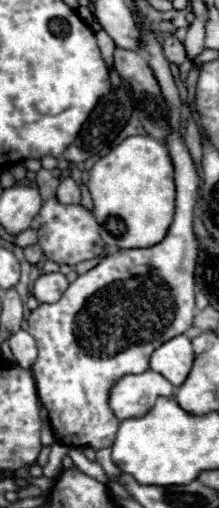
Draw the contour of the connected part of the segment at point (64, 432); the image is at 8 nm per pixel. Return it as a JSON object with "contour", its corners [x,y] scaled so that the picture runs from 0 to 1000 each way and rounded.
{"contour":[[[630,45],[630,53],[639,53],[648,96],[676,108],[676,128],[694,132],[712,159],[731,163],[731,179],[776,211],[776,226],[767,226],[776,258],[767,258],[758,289],[795,325],[804,423],[749,474],[676,490],[548,490],[530,498],[484,502],[429,530],[347,545],[347,553],[311,561],[274,593],[228,600],[183,600],[128,624],[128,656],[164,667],[174,679],[174,711],[146,722],[174,781],[183,793],[219,805],[256,864],[311,880],[466,884],[521,872],[548,829],[521,821],[493,797],[502,762],[566,738],[667,730],[694,691],[721,687],[749,671],[776,671],[785,663],[849,656],[877,644],[877,628],[895,616],[886,530],[895,530],[895,502],[904,502],[904,470],[886,459],[886,407],[904,396],[904,337],[822,262],[822,219],[813,219],[822,187],[776,140],[776,124],[749,112],[749,96],[721,85],[703,61],[667,45]]]}

